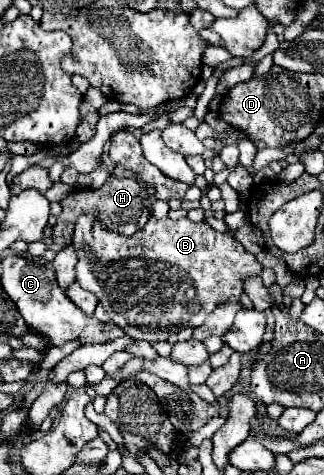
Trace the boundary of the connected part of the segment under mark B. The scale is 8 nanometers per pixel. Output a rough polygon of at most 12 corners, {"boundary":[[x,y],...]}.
{"boundary":[[205,221],[75,223],[75,273],[129,337],[199,327],[263,269]]}

